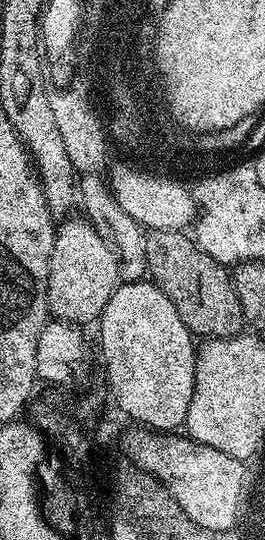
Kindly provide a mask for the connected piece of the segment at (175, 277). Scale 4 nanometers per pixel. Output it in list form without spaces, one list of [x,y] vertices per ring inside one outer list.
[[[174,229],[151,230],[144,238],[144,258],[148,260],[147,272],[151,280],[168,296],[170,303],[178,307],[178,315],[182,315],[182,323],[186,323],[186,327],[197,338],[236,337],[245,328],[244,311],[232,282],[232,273],[225,266],[210,259],[210,255],[206,255],[206,251],[197,247],[195,240],[187,232]]]

